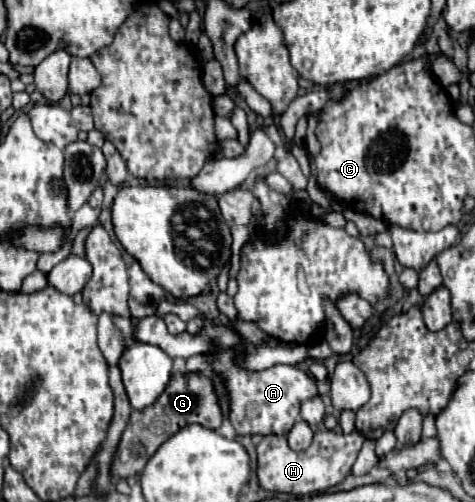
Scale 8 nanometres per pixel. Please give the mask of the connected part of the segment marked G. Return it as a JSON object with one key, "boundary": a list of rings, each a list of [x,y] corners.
{"boundary":[[[175,373],[153,405],[131,413],[129,425],[125,427],[119,449],[115,453],[111,473],[123,479],[137,475],[139,471],[143,471],[143,467],[147,465],[151,455],[161,447],[161,443],[165,443],[185,425],[193,423],[199,423],[207,429],[219,429],[223,423],[223,413],[219,407],[217,393],[213,389],[213,381],[201,373]]]}

